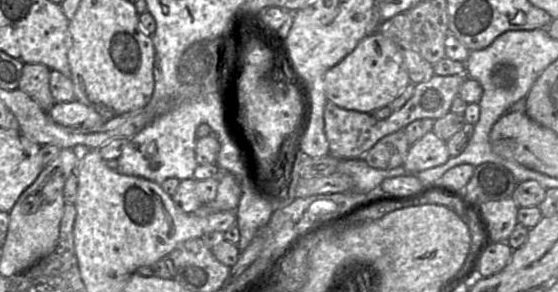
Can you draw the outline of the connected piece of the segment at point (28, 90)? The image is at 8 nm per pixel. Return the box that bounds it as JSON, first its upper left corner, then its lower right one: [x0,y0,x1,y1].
[18,64,55,112]

